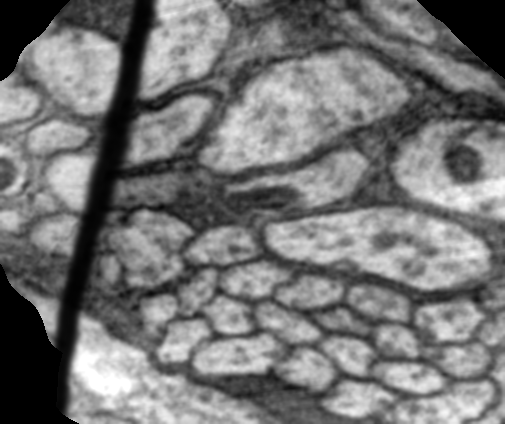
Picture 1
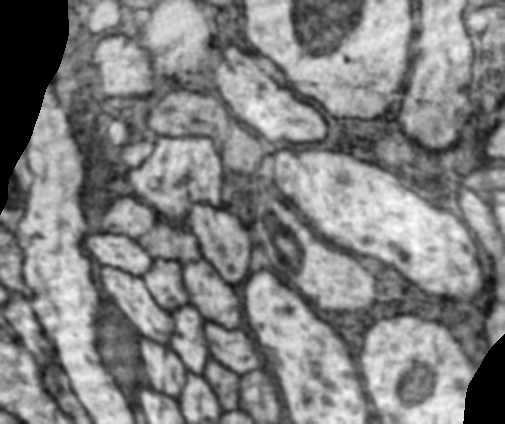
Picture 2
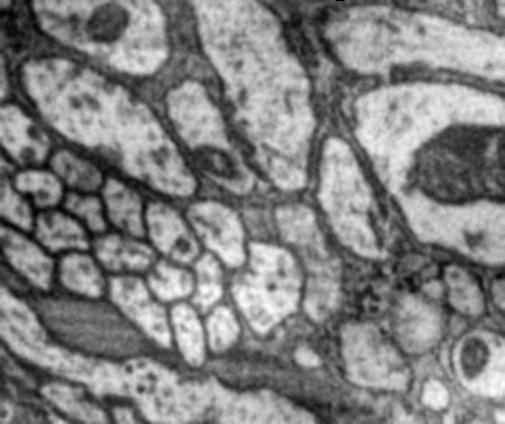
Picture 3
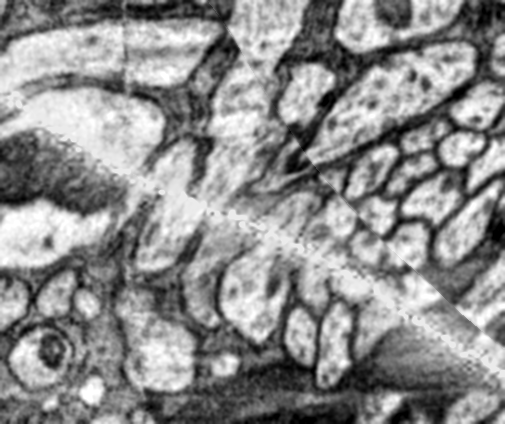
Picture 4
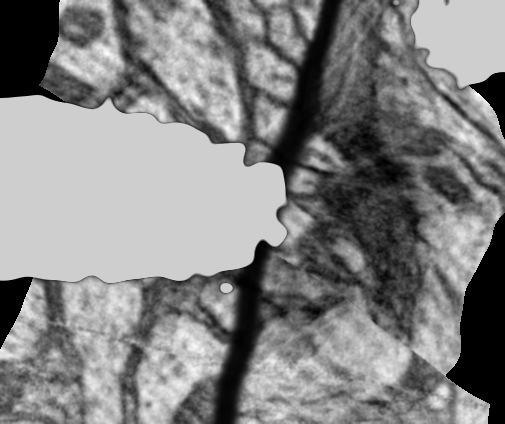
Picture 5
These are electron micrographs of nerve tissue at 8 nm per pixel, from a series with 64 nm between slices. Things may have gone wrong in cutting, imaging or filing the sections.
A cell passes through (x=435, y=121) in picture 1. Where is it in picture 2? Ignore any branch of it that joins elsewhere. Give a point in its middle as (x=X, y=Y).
(x=427, y=399)

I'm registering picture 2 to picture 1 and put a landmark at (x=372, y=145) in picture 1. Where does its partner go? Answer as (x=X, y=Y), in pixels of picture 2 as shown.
(x=386, y=286)

